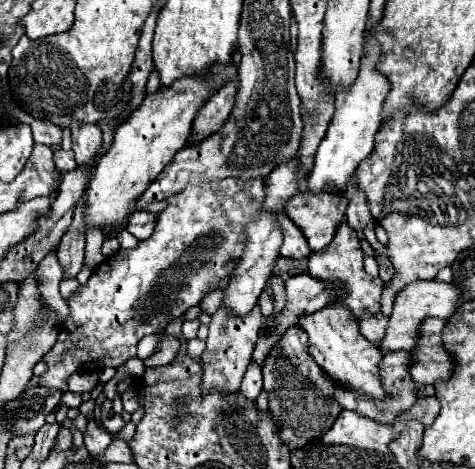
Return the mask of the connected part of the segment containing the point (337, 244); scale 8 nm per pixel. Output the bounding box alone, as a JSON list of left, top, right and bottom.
[309,221,383,319]

